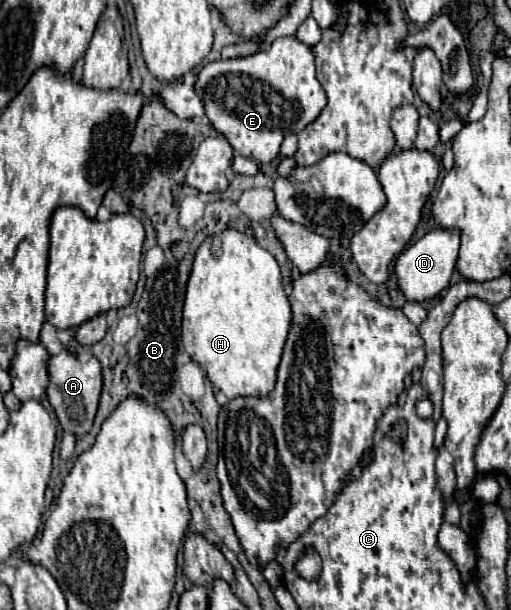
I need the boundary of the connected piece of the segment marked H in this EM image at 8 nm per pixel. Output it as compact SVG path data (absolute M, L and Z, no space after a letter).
M226 228L220 234L222 256L212 258L208 236L196 250L192 272L186 286L184 314L182 314L182 342L190 358L194 358L204 370L208 380L224 392L228 398L256 396L264 398L270 394L276 382L276 368L290 332L292 312L288 298L282 288L282 272L276 258L258 246L258 242L234 228Z

